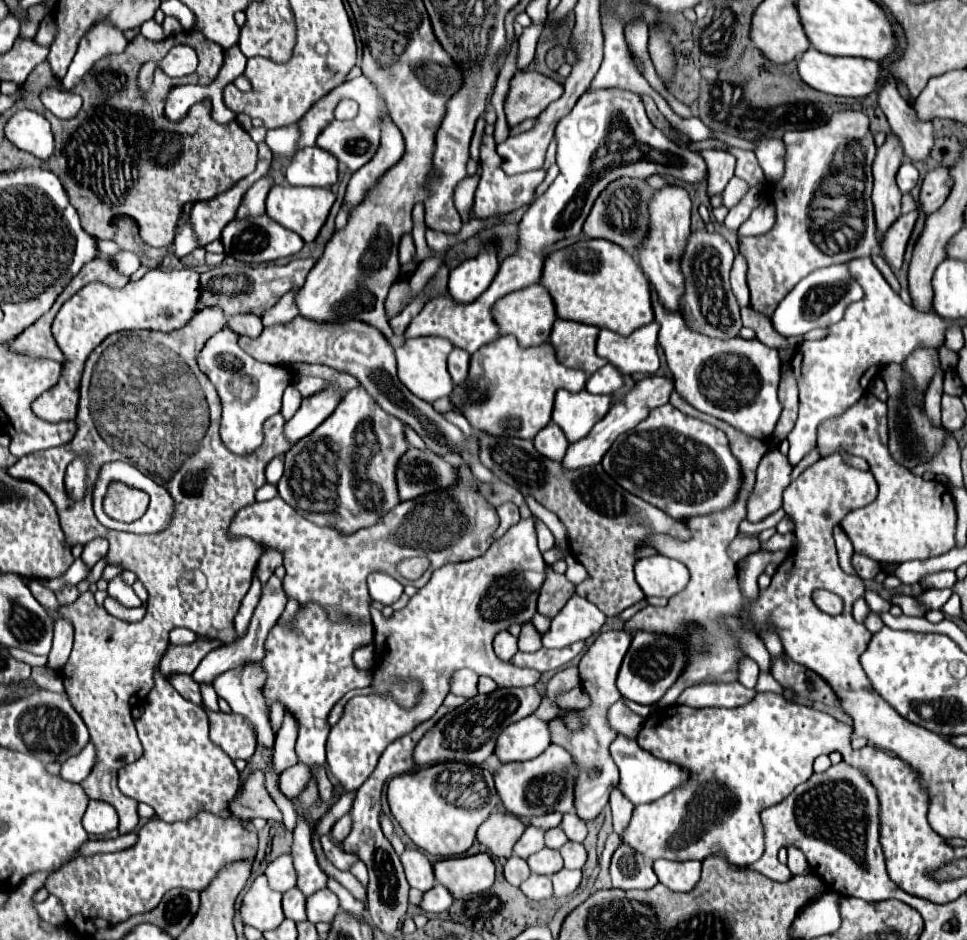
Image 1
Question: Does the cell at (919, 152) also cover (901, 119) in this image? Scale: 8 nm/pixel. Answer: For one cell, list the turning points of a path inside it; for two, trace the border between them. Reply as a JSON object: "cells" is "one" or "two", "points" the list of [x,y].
{"cells":"one","points":[[911,136]]}

